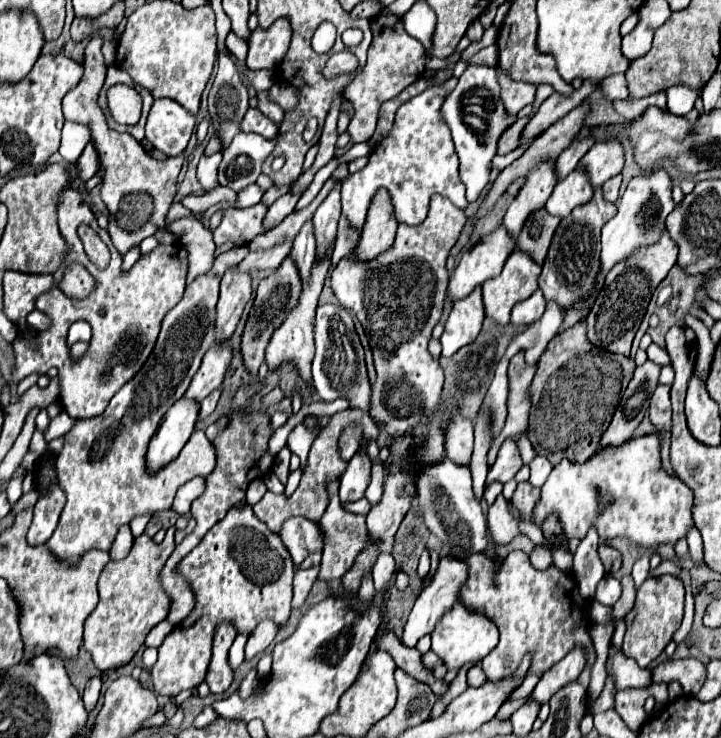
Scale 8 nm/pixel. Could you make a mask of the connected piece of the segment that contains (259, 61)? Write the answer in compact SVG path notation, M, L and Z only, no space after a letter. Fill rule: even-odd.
M277 19L271 29L255 29L251 33L249 53L247 53L247 67L251 71L257 69L277 69L277 65L283 61L283 55L289 49L291 41L291 27L287 19Z

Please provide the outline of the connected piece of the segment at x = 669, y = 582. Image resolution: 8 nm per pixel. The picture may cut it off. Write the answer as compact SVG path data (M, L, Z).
M661 575L657 579L647 579L639 591L635 607L627 613L627 633L623 641L623 653L637 661L639 667L647 667L653 659L657 659L665 645L671 641L673 633L679 629L683 619L683 603L685 603L685 589L683 581L673 575Z

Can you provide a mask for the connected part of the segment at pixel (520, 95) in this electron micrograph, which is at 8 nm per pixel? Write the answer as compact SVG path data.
M499 73L499 83L501 83L501 99L505 103L505 109L509 115L517 115L525 105L531 105L535 101L535 91L537 85L531 83L521 83L521 81L511 81L505 73Z

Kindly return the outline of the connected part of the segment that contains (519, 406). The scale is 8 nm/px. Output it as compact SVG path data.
M525 365L523 369L519 369L519 375L515 375L515 379L511 379L505 427L501 429L501 433L491 443L491 449L487 453L487 467L491 467L495 463L497 451L505 439L517 441L527 431L529 409L531 409L529 387L531 387L531 379L533 379L535 371L537 371L537 365Z

